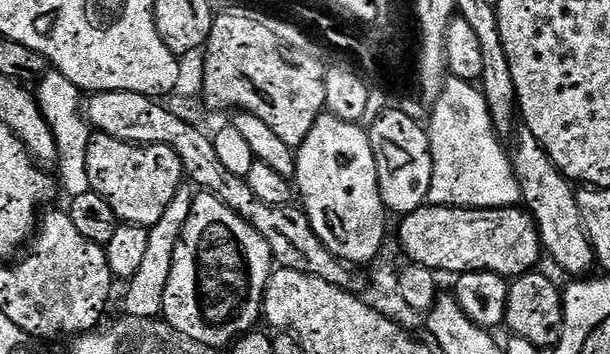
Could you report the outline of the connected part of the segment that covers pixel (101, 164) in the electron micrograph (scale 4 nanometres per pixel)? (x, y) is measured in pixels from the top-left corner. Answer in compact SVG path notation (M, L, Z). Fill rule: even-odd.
M96 133L92 137L85 168L89 172L91 191L109 200L109 208L113 208L120 223L133 226L155 226L185 182L183 161L173 148L138 146L108 134Z

